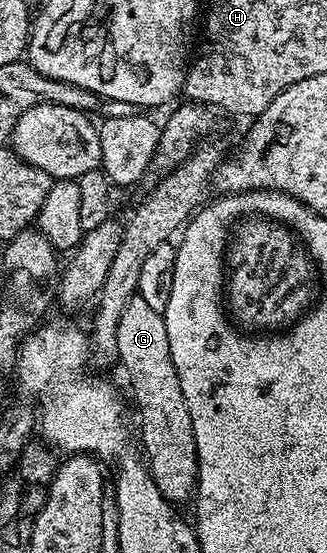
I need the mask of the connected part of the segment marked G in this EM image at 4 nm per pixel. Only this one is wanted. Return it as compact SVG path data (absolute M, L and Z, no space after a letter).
M139 294L128 299L122 310L122 318L118 318L116 360L124 367L124 372L128 375L128 384L132 387L136 408L140 411L140 440L144 443L142 456L146 461L148 473L154 478L161 495L165 496L167 500L171 500L173 505L180 506L183 500L191 501L196 491L198 473L196 471L196 443L190 422L190 410L186 406L186 398L182 398L182 386L178 382L178 374L174 370L170 358L164 313L150 310L150 306L146 306L146 302Z

